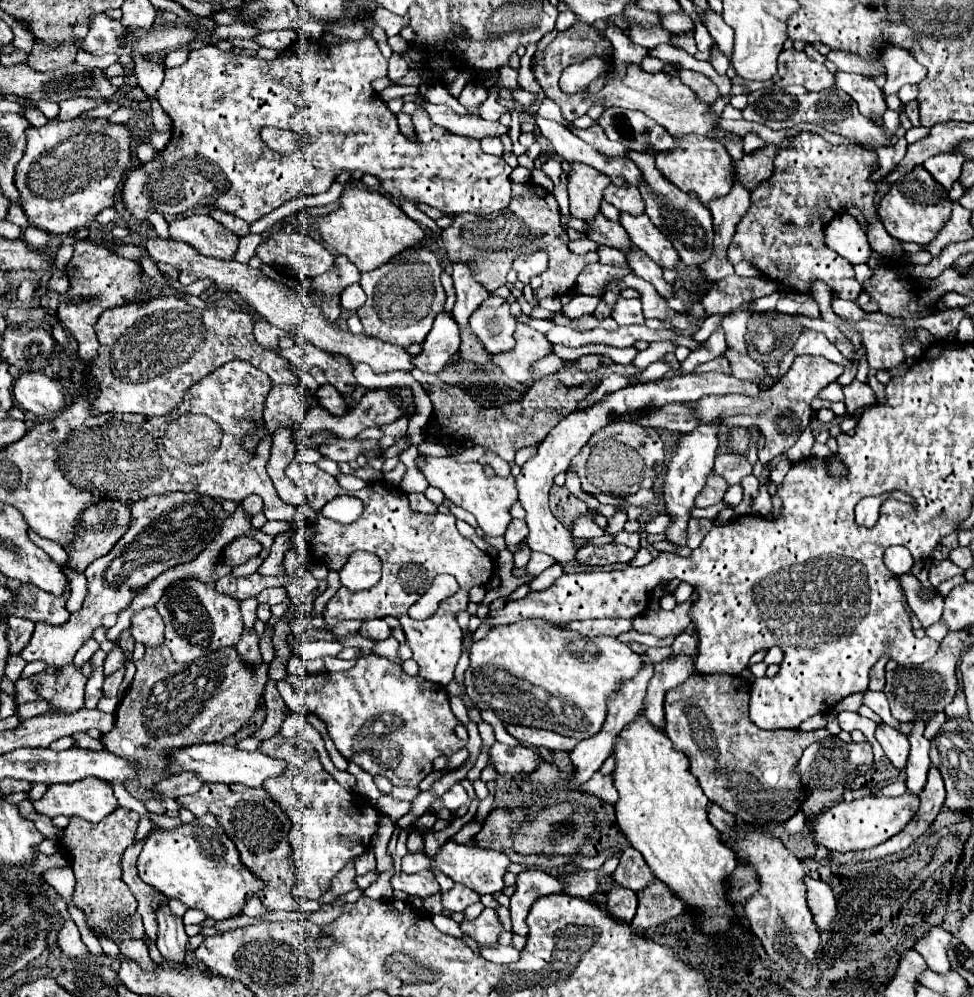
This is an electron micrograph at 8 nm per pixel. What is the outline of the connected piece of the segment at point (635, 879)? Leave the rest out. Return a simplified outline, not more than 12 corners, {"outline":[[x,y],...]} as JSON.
{"outline":[[623,850],[613,880],[633,892],[647,886],[647,862]]}

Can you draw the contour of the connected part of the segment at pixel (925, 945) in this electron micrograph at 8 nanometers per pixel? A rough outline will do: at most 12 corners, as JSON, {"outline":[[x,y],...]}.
{"outline":[[933,928],[913,948],[929,970],[947,974],[955,936]]}

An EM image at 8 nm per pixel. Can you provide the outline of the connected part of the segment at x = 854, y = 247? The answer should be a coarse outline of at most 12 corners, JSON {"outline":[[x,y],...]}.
{"outline":[[851,214],[825,226],[825,242],[851,264],[871,258],[865,230]]}

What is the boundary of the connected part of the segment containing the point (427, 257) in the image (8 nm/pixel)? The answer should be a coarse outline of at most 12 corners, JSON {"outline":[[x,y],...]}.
{"outline":[[409,248],[361,274],[365,334],[423,342],[445,306],[441,264]]}

